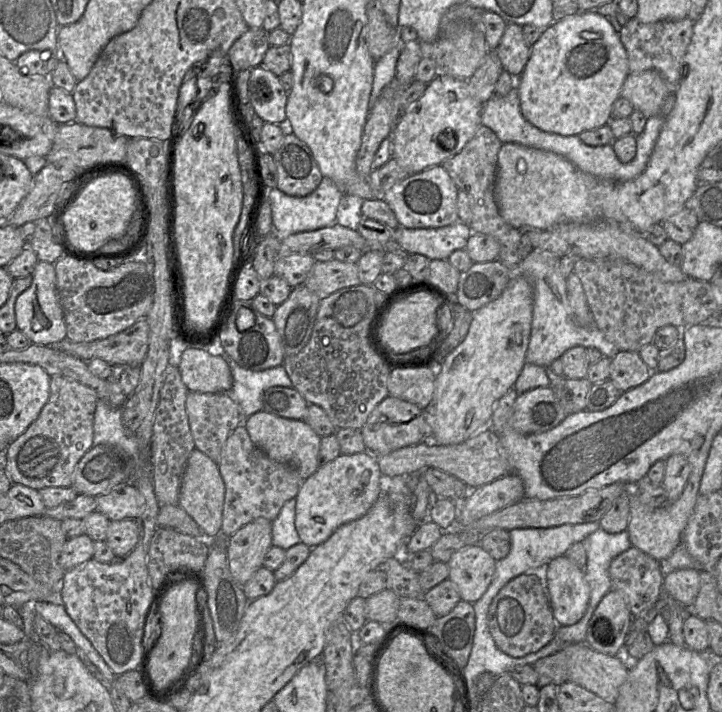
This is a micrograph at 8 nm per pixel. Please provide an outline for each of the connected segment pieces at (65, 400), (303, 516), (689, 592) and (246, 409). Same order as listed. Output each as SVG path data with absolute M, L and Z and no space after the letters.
M50 375L50 396L38 418L1 455L12 484L40 490L70 487L76 465L94 445L96 390L61 375Z
M368 451L340 454L303 481L296 499L295 527L310 548L325 542L341 525L364 516L380 496L382 475L377 457Z
M696 569L666 570L663 592L683 605L695 601L700 589L700 575Z
M227 355L222 356L233 377L233 386L229 393L246 417L263 410L263 393L266 389L274 386L293 387L283 365L253 371L241 367Z

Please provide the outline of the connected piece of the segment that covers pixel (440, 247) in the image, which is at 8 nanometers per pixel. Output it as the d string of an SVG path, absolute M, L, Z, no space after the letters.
M457 221L439 228L405 228L392 230L392 238L408 254L421 254L430 260L448 260L459 249L465 249L472 231Z

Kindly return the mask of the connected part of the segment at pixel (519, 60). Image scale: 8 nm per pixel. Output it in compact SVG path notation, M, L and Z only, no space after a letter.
M507 24L495 50L504 71L515 78L518 78L524 71L531 50L524 40L522 28L517 24Z

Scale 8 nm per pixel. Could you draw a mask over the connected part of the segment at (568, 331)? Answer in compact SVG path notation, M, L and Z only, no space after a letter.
M533 250L522 262L520 262L515 268L511 269L511 277L523 276L527 278L534 289L531 334L525 356L525 362L542 367L549 367L555 359L560 358L568 349L575 346L582 346L587 349L596 348L602 353L603 357L612 359L618 350L614 344L605 338L603 332L597 328L595 319L594 326L581 327L576 323L574 311L568 300L566 279L560 272L560 259L560 257L552 252Z

